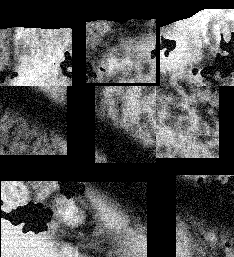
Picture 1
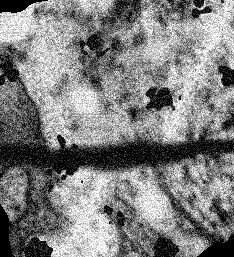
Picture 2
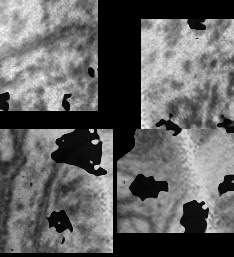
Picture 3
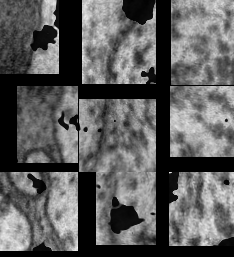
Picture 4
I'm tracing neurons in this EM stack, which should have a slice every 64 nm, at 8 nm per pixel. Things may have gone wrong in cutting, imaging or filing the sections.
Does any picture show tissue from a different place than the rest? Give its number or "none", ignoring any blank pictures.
none

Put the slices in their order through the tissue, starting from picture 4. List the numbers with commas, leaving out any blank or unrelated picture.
4, 2, 1, 3

